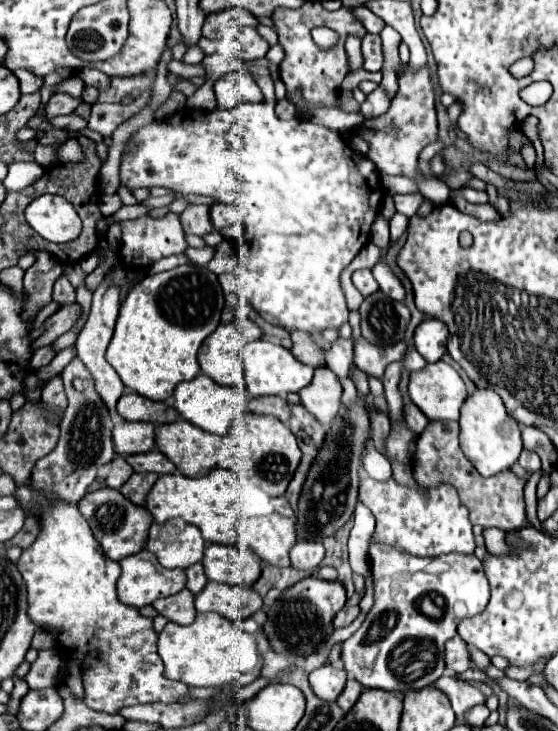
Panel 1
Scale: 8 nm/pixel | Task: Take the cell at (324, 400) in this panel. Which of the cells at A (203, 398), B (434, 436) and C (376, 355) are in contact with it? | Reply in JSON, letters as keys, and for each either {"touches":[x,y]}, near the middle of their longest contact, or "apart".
{"A":"apart","B":"apart","C":"apart"}

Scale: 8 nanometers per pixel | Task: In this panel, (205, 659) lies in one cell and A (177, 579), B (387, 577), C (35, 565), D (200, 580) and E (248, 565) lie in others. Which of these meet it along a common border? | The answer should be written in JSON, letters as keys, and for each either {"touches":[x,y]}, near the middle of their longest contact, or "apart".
{"A":"apart","B":"apart","C":{"touches":[163,665]},"D":"apart","E":"apart"}

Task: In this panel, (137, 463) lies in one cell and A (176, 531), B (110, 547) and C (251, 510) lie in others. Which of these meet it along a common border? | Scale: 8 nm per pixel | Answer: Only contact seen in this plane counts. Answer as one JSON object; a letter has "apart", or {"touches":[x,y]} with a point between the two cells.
{"A":"apart","B":"apart","C":{"touches":[168,473]}}

